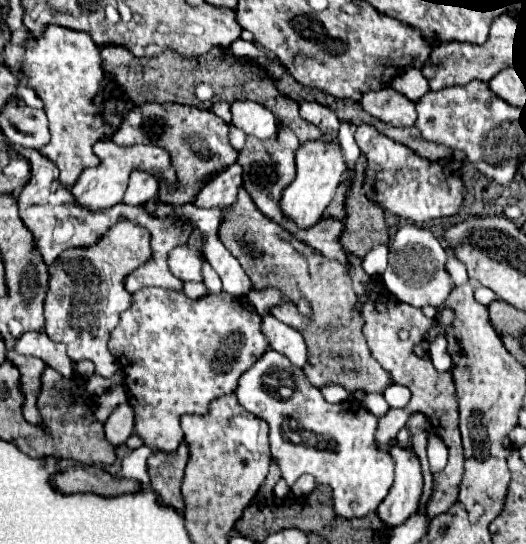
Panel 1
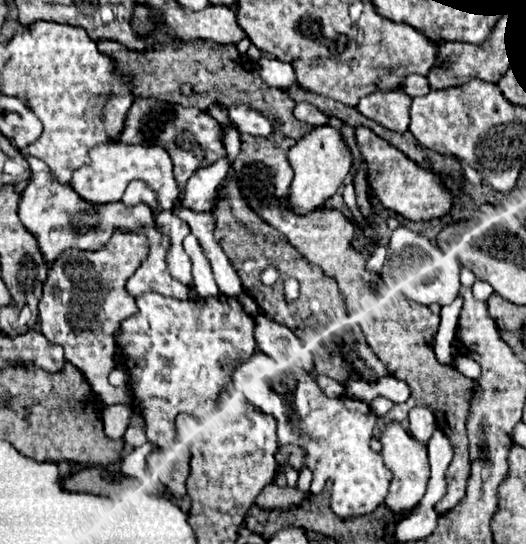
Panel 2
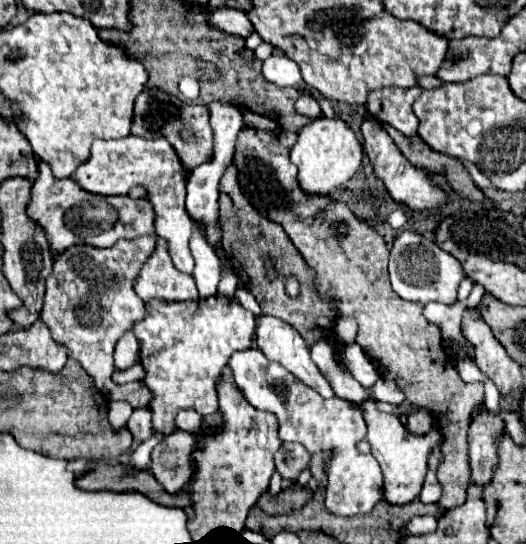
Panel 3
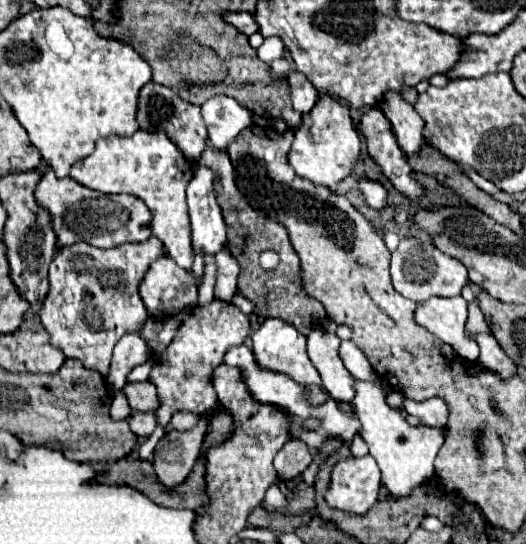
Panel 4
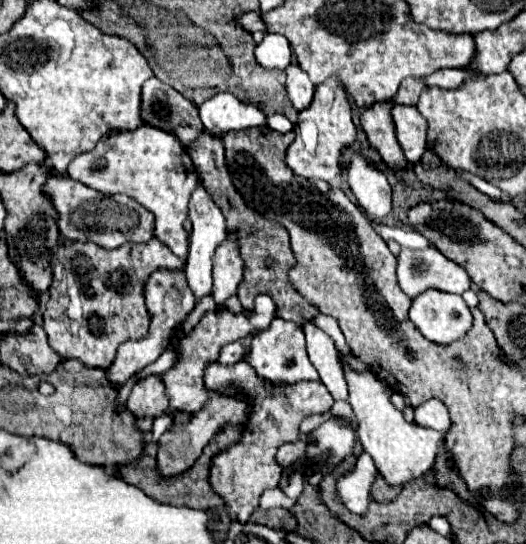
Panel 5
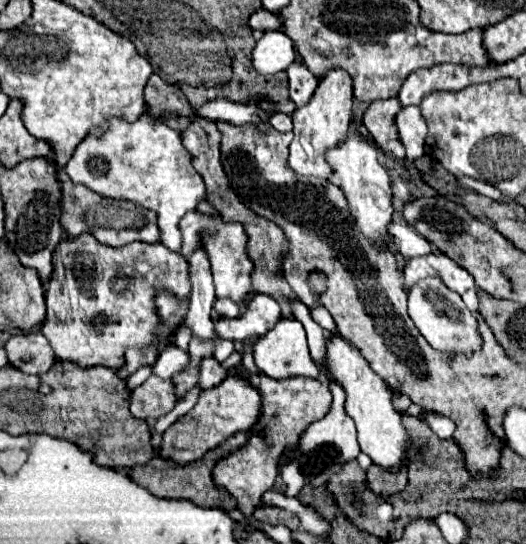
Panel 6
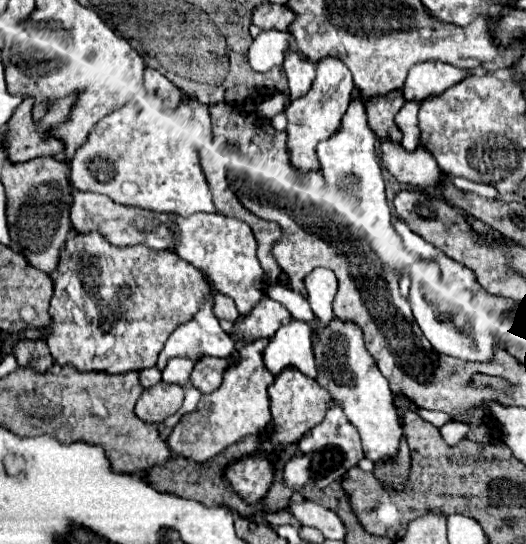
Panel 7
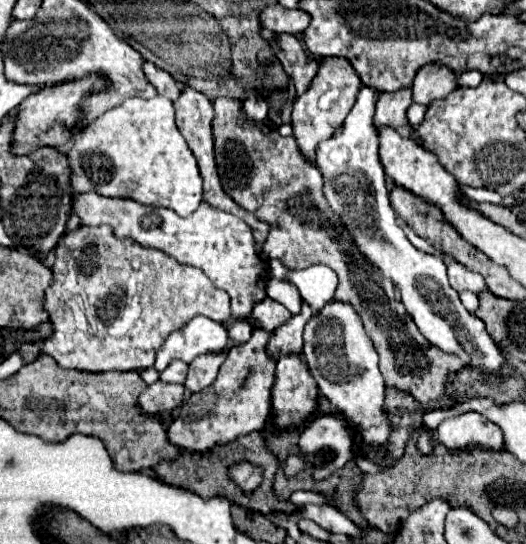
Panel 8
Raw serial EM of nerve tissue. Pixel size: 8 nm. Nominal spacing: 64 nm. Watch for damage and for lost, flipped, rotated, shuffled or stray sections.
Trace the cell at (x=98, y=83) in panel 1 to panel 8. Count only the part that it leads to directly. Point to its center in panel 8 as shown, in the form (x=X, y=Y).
(x=65, y=42)

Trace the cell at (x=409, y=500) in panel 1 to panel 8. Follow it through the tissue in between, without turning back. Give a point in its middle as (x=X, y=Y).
(x=344, y=363)

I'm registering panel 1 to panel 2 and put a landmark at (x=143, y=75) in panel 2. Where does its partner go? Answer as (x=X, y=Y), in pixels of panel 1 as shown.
(x=147, y=73)

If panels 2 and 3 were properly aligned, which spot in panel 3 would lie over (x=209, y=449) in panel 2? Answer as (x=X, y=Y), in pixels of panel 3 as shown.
(x=206, y=452)

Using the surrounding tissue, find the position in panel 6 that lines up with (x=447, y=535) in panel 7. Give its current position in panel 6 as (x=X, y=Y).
(x=443, y=532)

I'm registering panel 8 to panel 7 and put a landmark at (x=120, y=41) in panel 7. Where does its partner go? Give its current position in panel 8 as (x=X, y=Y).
(x=124, y=44)

